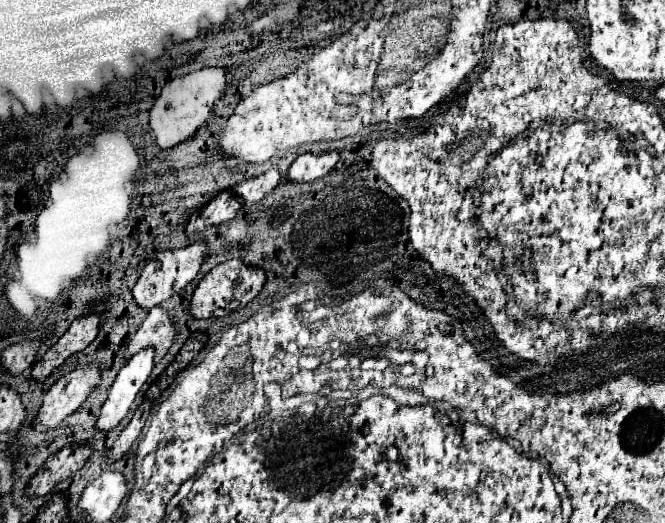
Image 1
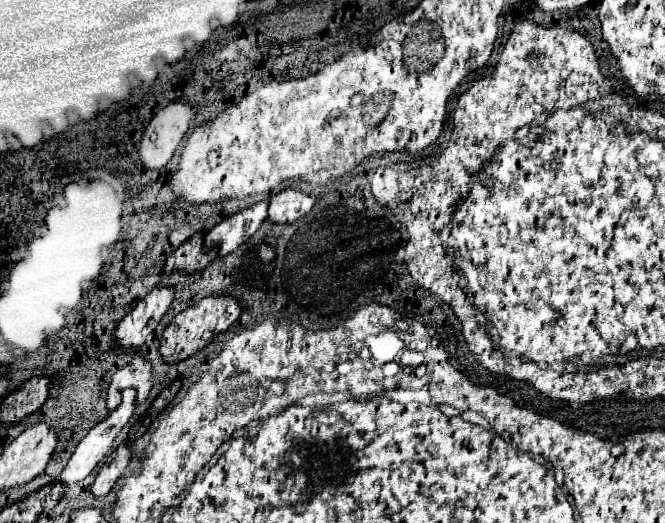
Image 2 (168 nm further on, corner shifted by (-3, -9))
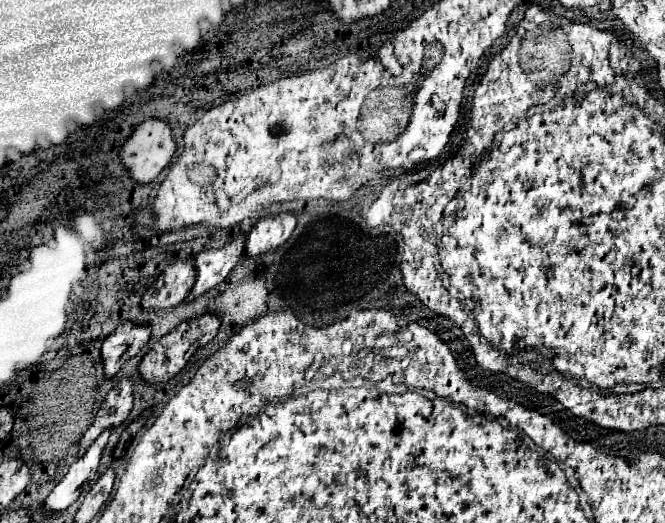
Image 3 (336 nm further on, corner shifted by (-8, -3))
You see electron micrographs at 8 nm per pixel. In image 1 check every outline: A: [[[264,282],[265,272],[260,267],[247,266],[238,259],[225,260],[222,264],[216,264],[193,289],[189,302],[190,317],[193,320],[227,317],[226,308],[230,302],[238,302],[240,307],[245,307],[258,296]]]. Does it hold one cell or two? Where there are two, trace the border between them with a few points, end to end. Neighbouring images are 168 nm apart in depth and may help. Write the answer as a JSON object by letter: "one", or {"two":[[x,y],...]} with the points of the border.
{"A":"one"}

